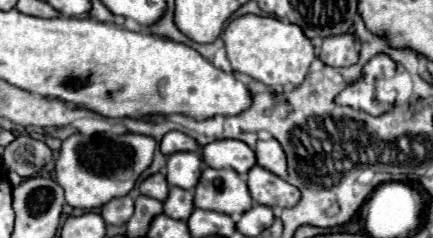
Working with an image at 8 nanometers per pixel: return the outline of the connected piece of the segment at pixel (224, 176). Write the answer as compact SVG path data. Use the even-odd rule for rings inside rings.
M204 168L194 190L194 206L222 214L244 214L252 206L252 196L246 182L234 170Z

